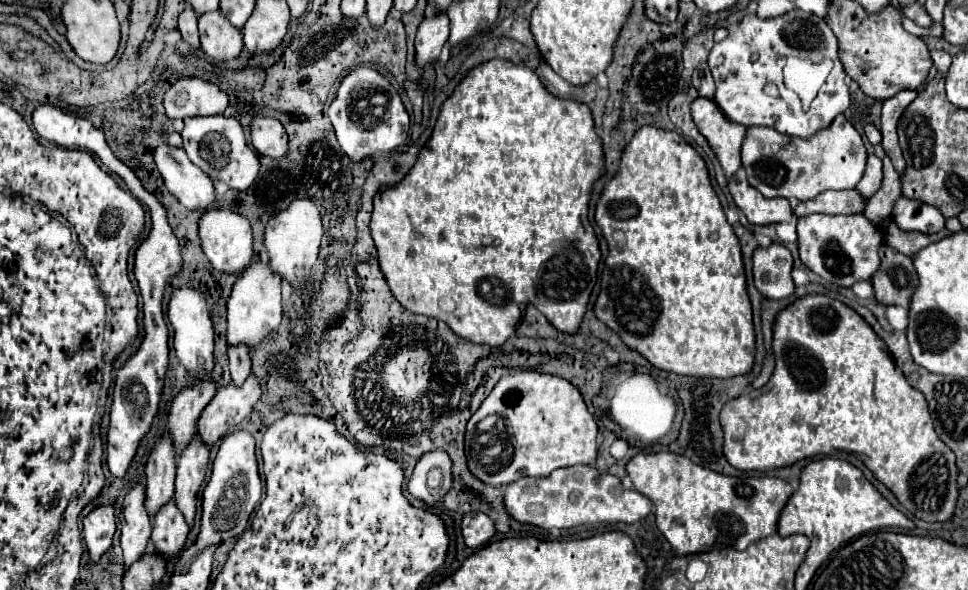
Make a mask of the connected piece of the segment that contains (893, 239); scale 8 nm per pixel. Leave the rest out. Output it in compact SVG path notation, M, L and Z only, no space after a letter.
M891 222L889 228L887 228L887 234L885 234L885 242L887 242L889 246L893 246L895 250L901 250L901 252L907 254L907 256L915 256L917 250L923 250L925 246L929 246L929 244L933 244L933 242L949 236L949 234L952 233L947 229L935 234L905 232L905 230L901 232L901 230L897 228L897 224Z

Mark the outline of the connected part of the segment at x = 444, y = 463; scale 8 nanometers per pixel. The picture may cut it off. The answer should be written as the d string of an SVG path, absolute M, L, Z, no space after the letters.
M431 450L423 454L413 470L407 490L427 504L439 502L453 484L453 462L445 450Z

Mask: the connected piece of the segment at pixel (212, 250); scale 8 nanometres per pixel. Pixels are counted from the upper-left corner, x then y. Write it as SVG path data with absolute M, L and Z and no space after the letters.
M207 210L199 220L201 246L215 270L225 274L241 274L253 260L253 236L247 218L231 210Z

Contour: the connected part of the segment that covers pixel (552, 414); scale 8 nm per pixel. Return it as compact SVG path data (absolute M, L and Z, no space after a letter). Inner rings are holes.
M519 372L513 376L503 376L493 392L485 398L481 408L471 416L467 424L467 436L465 436L465 454L469 462L469 470L473 476L477 476L481 482L489 486L503 486L519 480L521 476L549 476L557 468L575 466L575 464L587 464L593 466L597 460L597 434L599 426L595 418L589 414L587 404L569 380L553 374L543 372ZM489 416L495 416L493 424L487 432L479 432L477 424Z

